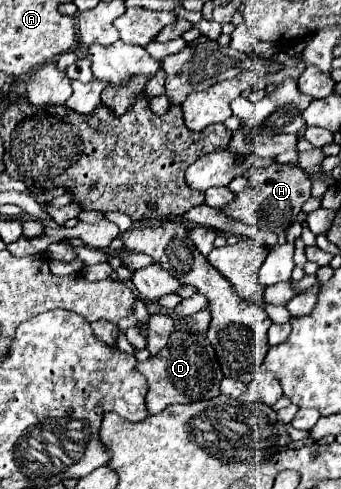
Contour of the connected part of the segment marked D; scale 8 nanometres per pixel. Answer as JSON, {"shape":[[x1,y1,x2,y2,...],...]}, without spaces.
{"shape":[[178,330,170,336,166,348,146,362,138,362,136,370,148,380,146,408,150,414,162,412,170,404,188,404,196,400,210,400,220,394,220,382,224,378,216,352,204,334,192,330]]}

